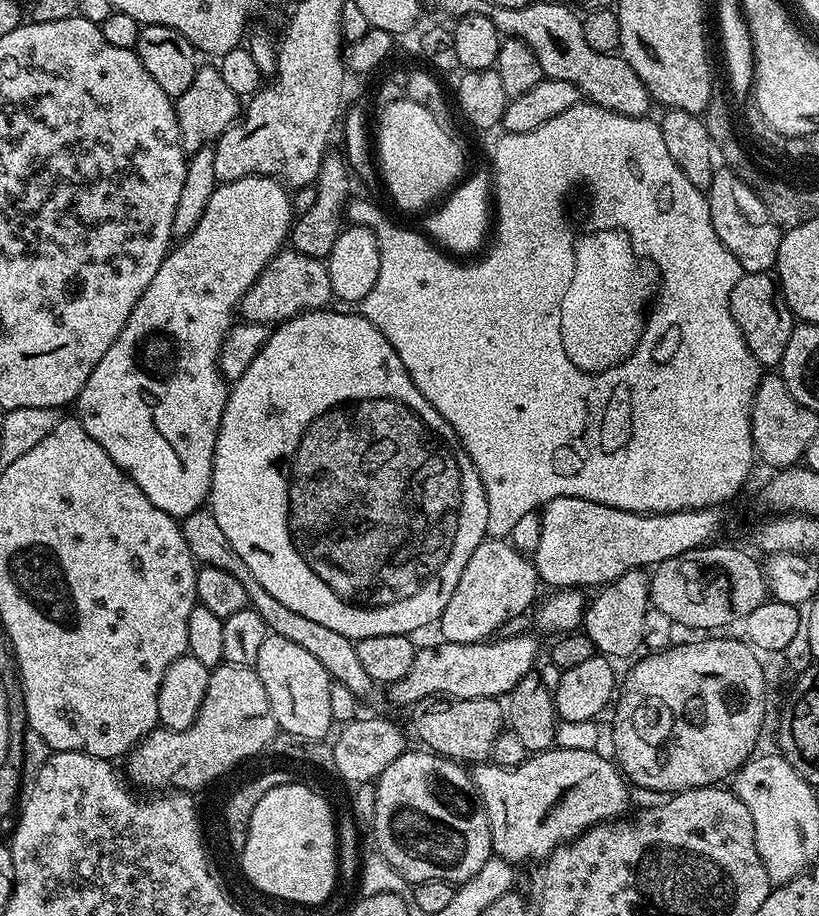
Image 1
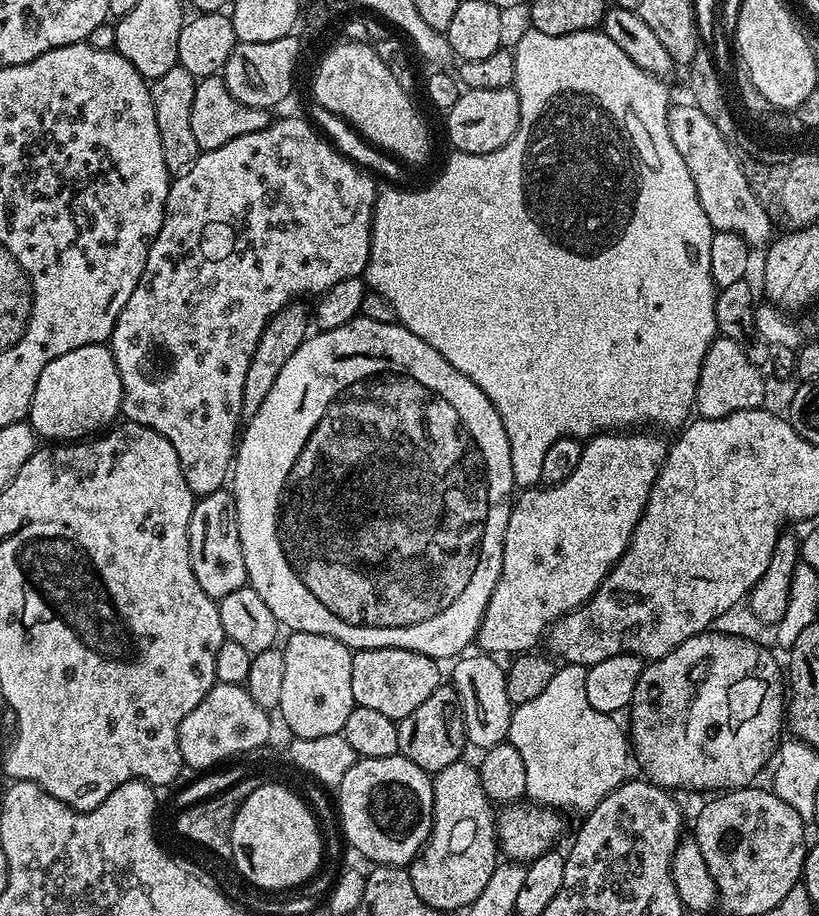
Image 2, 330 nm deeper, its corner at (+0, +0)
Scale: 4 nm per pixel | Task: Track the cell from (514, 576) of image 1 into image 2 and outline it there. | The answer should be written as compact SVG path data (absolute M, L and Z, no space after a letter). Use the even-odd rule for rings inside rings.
M609 430L601 432L589 439L584 444L582 454L578 458L578 466L566 478L557 484L547 486L533 486L525 488L515 497L512 505L512 513L506 522L506 538L502 546L502 574L498 574L498 582L494 586L494 594L490 594L490 602L486 602L486 610L482 614L482 622L476 631L475 647L484 654L501 654L500 652L512 652L511 654L523 654L533 651L536 643L545 639L546 633L552 627L555 620L560 620L567 612L580 608L598 590L598 586L606 578L606 574L622 558L622 554L628 548L632 537L632 531L636 523L642 518L646 510L646 502L650 498L650 490L660 473L660 466L664 463L666 444L663 444L656 436L651 436L648 430Z

